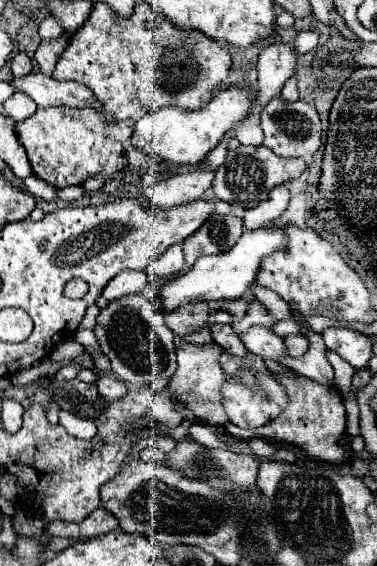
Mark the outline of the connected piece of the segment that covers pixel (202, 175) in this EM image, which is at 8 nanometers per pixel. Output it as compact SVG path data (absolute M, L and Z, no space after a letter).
M228 132L224 136L224 140L210 152L210 156L206 156L208 168L194 170L194 172L188 172L188 174L170 176L170 178L166 178L162 182L156 182L150 188L144 188L142 196L146 200L150 200L158 208L170 208L170 206L178 206L178 204L188 204L192 200L198 200L200 196L208 196L208 192L212 188L214 172L224 162L226 144L228 144L230 136L234 136L234 132Z

